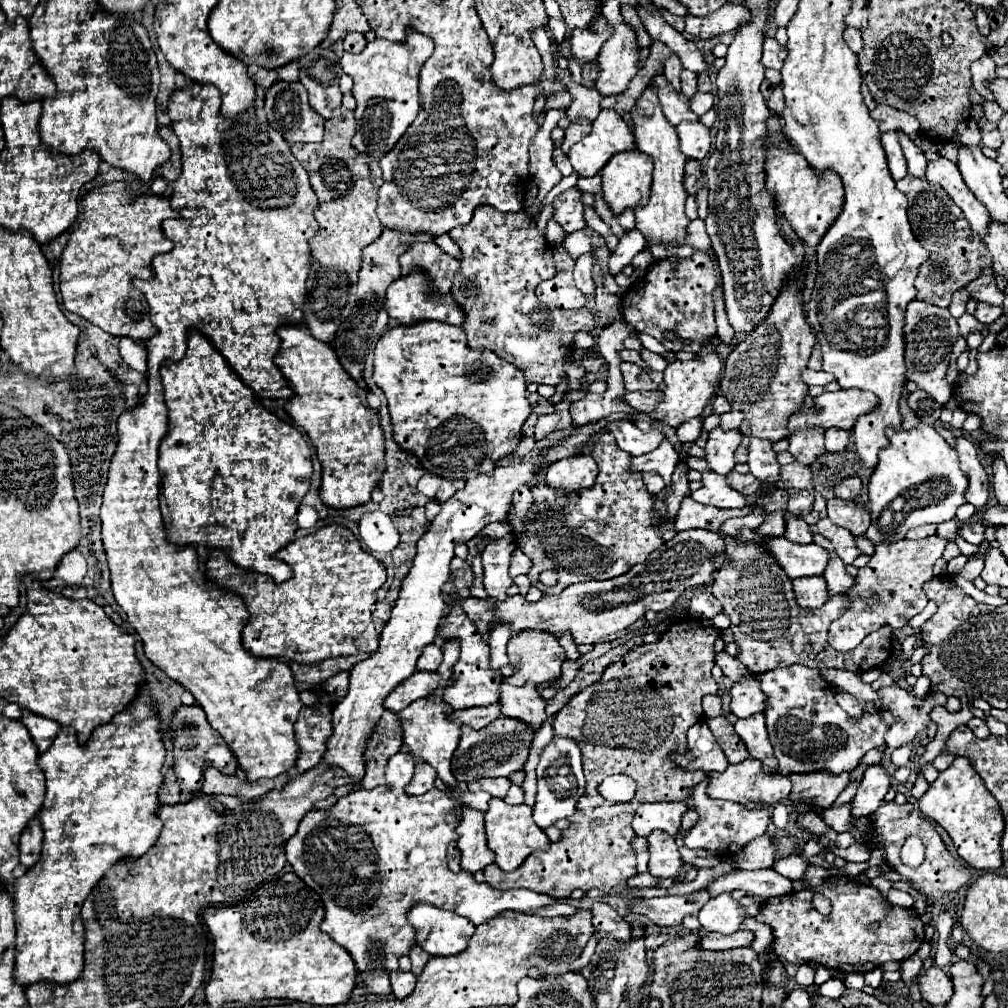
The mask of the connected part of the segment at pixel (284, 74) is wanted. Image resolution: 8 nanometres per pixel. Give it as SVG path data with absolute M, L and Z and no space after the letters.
M295 61L285 63L281 69L277 69L277 73L279 73L279 79L283 79L283 81L297 81L299 79L299 67Z

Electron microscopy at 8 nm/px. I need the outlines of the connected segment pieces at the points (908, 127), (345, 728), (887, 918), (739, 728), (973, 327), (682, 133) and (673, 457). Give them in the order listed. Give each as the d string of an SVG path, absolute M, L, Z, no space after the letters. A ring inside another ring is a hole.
M877 105L873 111L871 111L871 117L879 123L879 129L881 131L897 131L897 129L903 129L911 139L917 139L919 137L919 121L915 117L911 117L909 113L903 113L895 107L889 107L889 105Z
M613 413L611 417L595 423L595 425L583 425L569 433L569 437L547 449L541 451L541 457L535 463L519 463L519 465L505 465L497 467L491 475L479 475L465 483L461 491L457 491L453 497L449 497L445 503L441 503L439 515L431 521L429 529L423 533L423 537L417 543L417 555L413 559L413 567L409 575L403 579L399 597L391 609L391 617L383 627L379 649L365 661L359 661L351 675L349 675L349 693L333 707L333 735L327 739L327 751L323 755L323 761L331 767L343 769L351 777L351 785L359 785L365 775L363 765L363 745L367 743L367 737L371 735L371 729L375 727L375 721L383 715L383 699L401 685L407 677L415 673L415 665L419 659L419 653L425 645L433 643L437 627L441 625L441 617L447 611L447 605L443 601L441 587L447 583L451 569L449 563L455 557L453 549L461 541L469 541L481 533L481 529L493 521L503 521L509 505L511 495L517 487L527 485L527 481L533 479L539 465L549 465L553 461L559 461L563 457L571 457L575 453L581 453L581 449L587 445L589 437L603 431L607 421L613 421L615 417L623 417L625 413Z
M831 877L831 881L825 881L819 887L793 893L793 897L763 901L757 919L773 927L775 953L779 953L779 959L795 965L819 963L843 973L867 973L887 961L905 961L919 949L925 933L923 921L919 919L919 913L915 909L887 909L887 903L879 895L879 891L875 891L871 885L857 883L855 879L851 881L851 877ZM815 893L821 893L831 901L829 915L821 915L811 905ZM873 921L881 923L881 929L877 933L869 933L865 929Z
M755 713L747 719L737 719L735 733L747 745L749 755L763 761L763 769L777 769L777 761L775 761L775 755L773 755L773 747L769 743L763 713Z
M968 313L963 314L959 319L957 319L957 323L959 326L959 331L962 334L964 338L967 338L967 336L976 331L982 331L985 328L990 329L992 324L982 324L977 319Z
M681 121L677 125L679 133L679 149L689 159L705 159L711 149L711 129L707 129L701 121Z
M665 439L665 441L661 441L661 445L655 451L651 451L647 455L641 455L641 457L633 457L631 465L635 465L635 469L639 469L639 471L655 471L655 473L659 473L663 477L663 481L665 481L665 489L661 493L657 493L657 497L665 499L665 495L671 491L671 475L675 471L677 461L679 461L677 451Z

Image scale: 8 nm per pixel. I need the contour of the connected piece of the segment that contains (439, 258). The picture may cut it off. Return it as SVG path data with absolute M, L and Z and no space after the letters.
M435 239L431 241L415 241L401 257L399 257L403 273L407 269L427 269L431 277L435 277L435 289L439 293L449 293L453 285L453 277L459 271L459 261L449 257Z

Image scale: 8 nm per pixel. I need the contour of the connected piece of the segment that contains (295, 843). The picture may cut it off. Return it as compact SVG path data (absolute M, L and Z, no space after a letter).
M397 753L387 761L385 767L385 785L379 785L371 791L357 789L349 795L341 797L327 811L309 811L301 823L297 833L287 841L285 855L293 873L301 877L311 889L319 893L325 905L325 921L321 929L341 947L349 951L359 973L381 967L387 971L397 971L397 959L407 955L411 945L415 943L415 931L411 929L405 909L415 903L431 903L439 909L453 911L461 917L471 919L475 925L487 923L495 915L503 911L535 911L547 905L559 903L557 897L547 897L543 893L531 893L529 889L511 889L507 893L499 893L491 889L487 883L477 883L469 873L453 873L447 867L447 845L457 841L455 825L459 823L455 817L455 805L449 795L439 789L431 789L425 795L411 797L405 793L405 787L413 779L415 761L409 753Z

